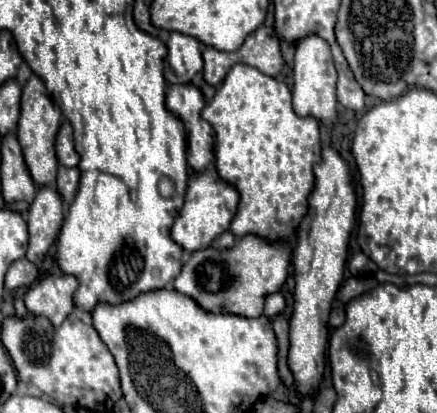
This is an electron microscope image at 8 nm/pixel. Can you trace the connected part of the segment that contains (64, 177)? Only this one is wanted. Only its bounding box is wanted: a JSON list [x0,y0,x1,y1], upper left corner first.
[58,167,80,207]

